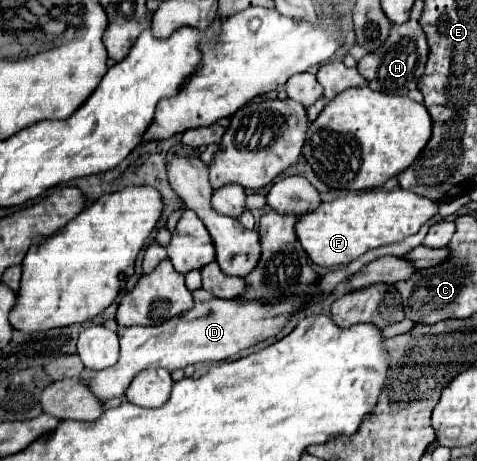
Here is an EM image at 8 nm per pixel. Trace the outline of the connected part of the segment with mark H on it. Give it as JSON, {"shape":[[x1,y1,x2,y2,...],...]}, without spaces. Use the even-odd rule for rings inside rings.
{"shape":[[407,21,403,25,393,25,381,49,363,55,357,63,357,69,367,79,367,85,373,91,381,91,389,95,407,95,407,91,417,87,417,79,423,75,425,63,427,63,425,33,417,21]]}

